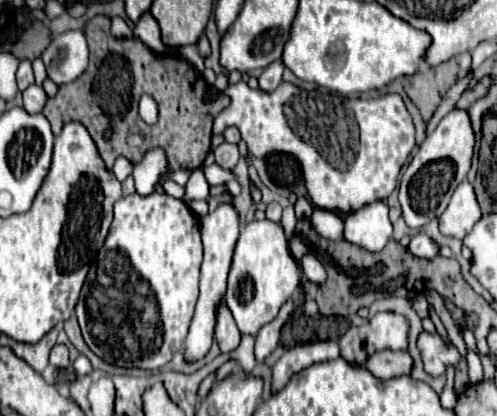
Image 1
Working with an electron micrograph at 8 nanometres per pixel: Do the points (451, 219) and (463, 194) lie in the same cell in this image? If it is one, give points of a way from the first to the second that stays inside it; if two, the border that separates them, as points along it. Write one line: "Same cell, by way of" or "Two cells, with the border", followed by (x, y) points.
Same cell, by way of (463, 209)

